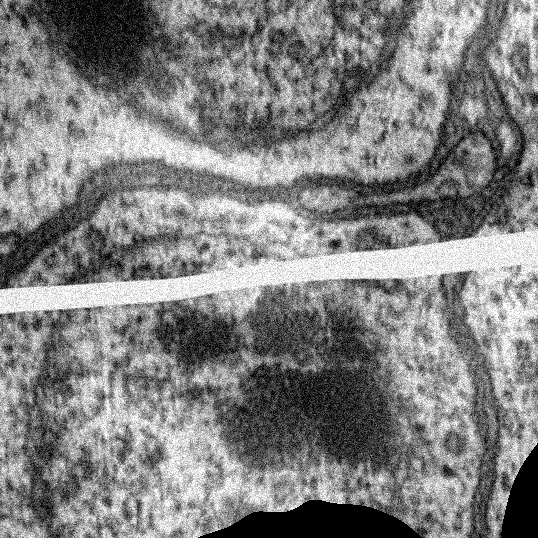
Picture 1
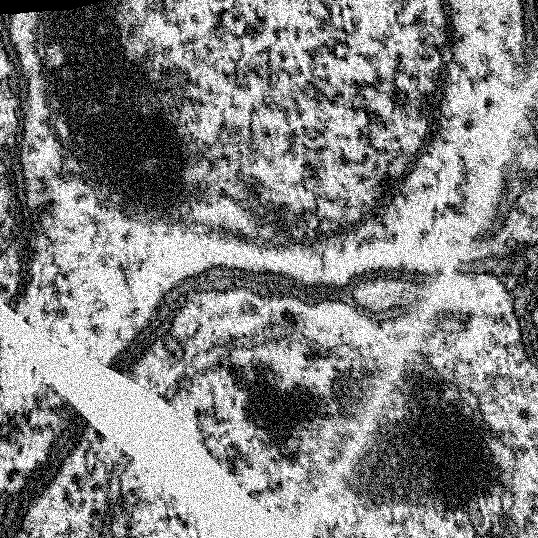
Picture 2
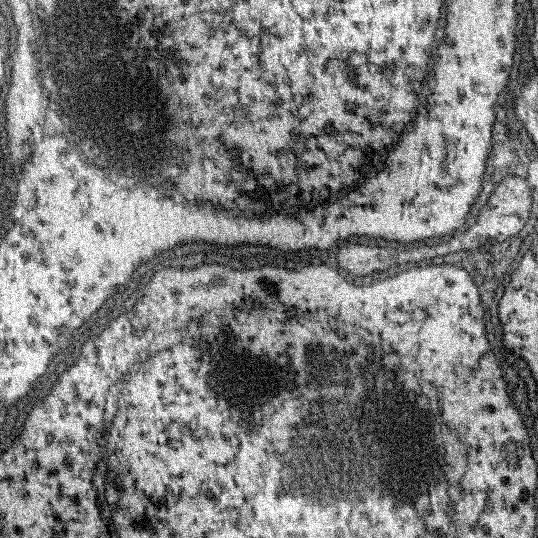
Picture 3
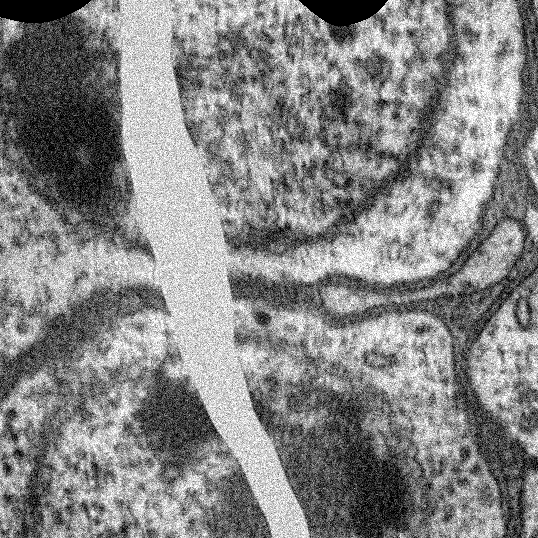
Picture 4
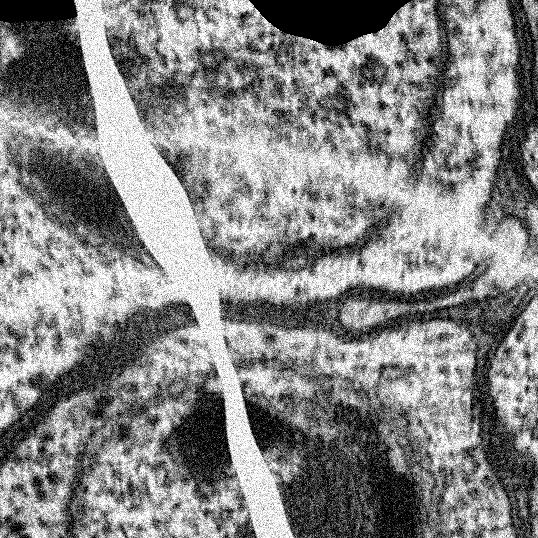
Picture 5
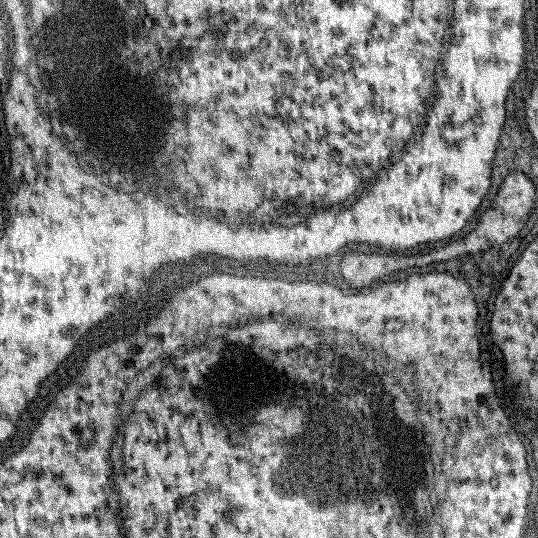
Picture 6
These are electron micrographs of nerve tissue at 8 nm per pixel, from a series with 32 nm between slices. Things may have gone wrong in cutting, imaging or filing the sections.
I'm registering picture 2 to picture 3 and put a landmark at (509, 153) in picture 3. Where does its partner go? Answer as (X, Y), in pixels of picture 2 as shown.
(536, 154)

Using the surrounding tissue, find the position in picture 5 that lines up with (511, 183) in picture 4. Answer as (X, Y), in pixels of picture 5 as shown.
(507, 182)

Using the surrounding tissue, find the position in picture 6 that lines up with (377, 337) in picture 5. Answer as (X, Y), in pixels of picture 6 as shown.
(379, 289)

